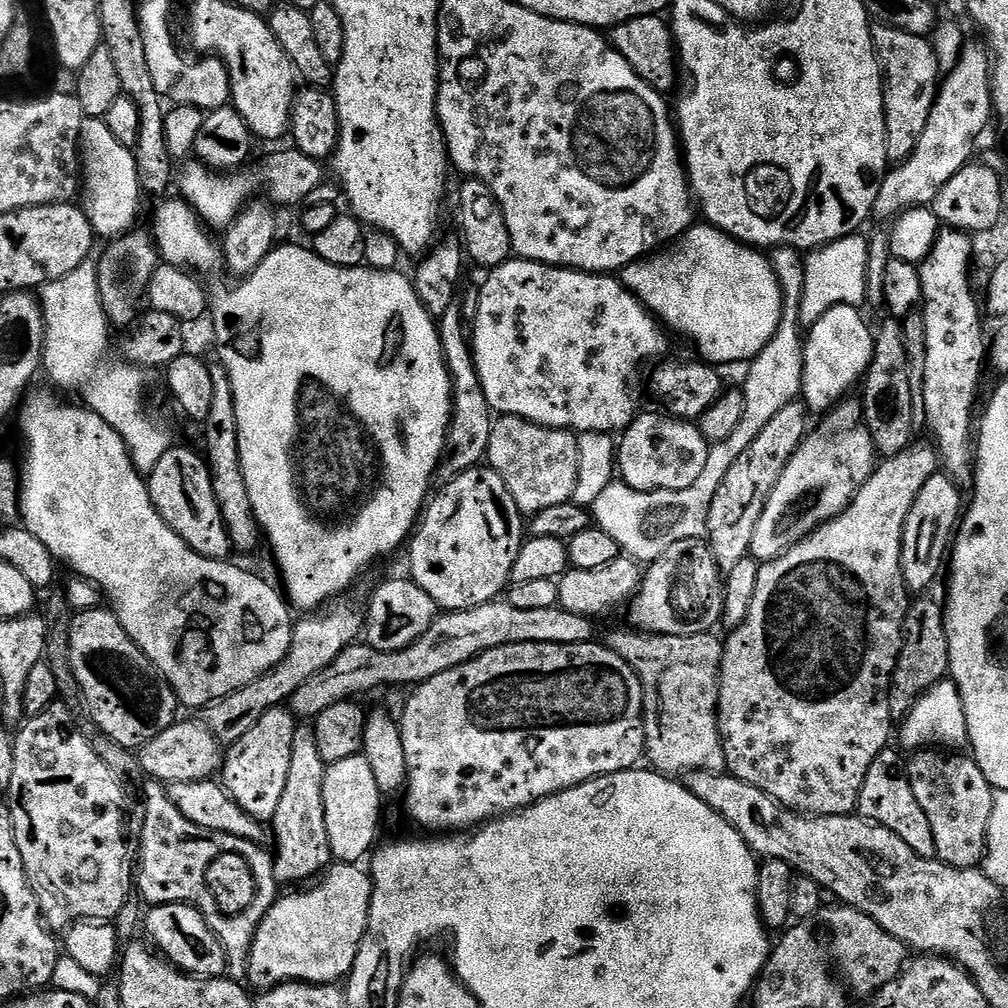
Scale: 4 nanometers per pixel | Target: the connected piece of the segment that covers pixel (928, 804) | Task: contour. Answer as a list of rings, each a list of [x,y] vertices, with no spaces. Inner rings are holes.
[[[916,750],[911,756],[906,764],[910,790],[914,790],[914,798],[918,798],[918,806],[922,806],[930,822],[930,831],[934,834],[935,859],[955,868],[976,868],[988,851],[988,827],[994,795],[992,783],[986,774],[982,774],[971,755],[957,754],[952,750]]]

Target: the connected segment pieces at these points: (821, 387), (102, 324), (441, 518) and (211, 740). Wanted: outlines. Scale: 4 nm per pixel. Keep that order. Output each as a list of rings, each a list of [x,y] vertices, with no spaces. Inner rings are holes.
[[[834,306],[807,329],[804,341],[803,403],[813,413],[827,413],[867,377],[876,358],[876,337],[857,306]],[[848,392],[848,393],[847,393]]]
[[[89,258],[78,266],[70,274],[66,274],[57,280],[49,280],[43,288],[39,289],[38,299],[44,309],[44,362],[43,371],[48,371],[48,376],[56,384],[64,388],[77,388],[81,392],[79,399],[102,422],[106,422],[113,430],[124,439],[132,464],[141,474],[147,474],[158,466],[162,454],[166,454],[170,447],[168,432],[159,428],[152,421],[148,408],[144,405],[144,395],[148,392],[149,373],[138,364],[119,362],[120,364],[108,364],[108,331],[110,325],[108,316],[104,313],[100,287],[98,286],[97,261]]]
[[[477,466],[466,470],[460,476],[447,481],[440,493],[431,497],[422,513],[422,519],[407,545],[407,575],[430,598],[434,598],[437,609],[444,612],[461,612],[474,606],[493,603],[496,596],[509,587],[514,562],[518,562],[520,547],[526,539],[526,520],[514,502],[506,482],[493,468]]]
[[[181,719],[162,730],[158,738],[146,742],[139,749],[140,768],[145,777],[159,780],[165,785],[174,782],[198,782],[215,777],[222,767],[222,745],[215,734],[202,722]]]

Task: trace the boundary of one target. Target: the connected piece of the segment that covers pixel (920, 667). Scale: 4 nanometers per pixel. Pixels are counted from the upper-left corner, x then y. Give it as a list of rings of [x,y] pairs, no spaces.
[[[916,598],[908,605],[908,617],[904,619],[904,644],[892,675],[890,710],[893,717],[900,718],[915,704],[918,697],[949,675],[950,646],[946,612],[928,598]]]

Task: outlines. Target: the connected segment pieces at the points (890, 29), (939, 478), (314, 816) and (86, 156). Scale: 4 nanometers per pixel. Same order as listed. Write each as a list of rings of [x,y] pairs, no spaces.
[[[891,22],[876,24],[872,29],[872,45],[880,63],[880,75],[884,77],[884,117],[886,118],[886,154],[893,165],[901,164],[914,154],[918,146],[918,138],[922,138],[922,130],[926,130],[926,122],[932,113],[936,101],[938,81],[942,76],[942,65],[937,49],[931,39],[915,36],[901,28],[895,28]]]
[[[937,474],[922,486],[918,498],[914,498],[914,506],[910,510],[907,524],[904,527],[904,546],[900,555],[900,565],[904,574],[904,585],[909,593],[924,594],[928,587],[936,580],[936,575],[940,572],[940,567],[945,567],[946,555],[949,553],[950,545],[958,531],[958,525],[962,519],[962,504],[960,508],[959,485],[947,474]]]
[[[300,722],[297,723],[296,733],[294,734],[294,746],[290,750],[290,774],[286,777],[286,790],[282,790],[282,799],[278,802],[278,810],[274,814],[274,818],[270,821],[270,832],[274,837],[274,844],[276,840],[276,848],[274,847],[274,863],[276,865],[276,879],[281,885],[296,886],[301,882],[311,881],[313,878],[319,877],[320,873],[328,867],[332,860],[332,851],[330,850],[330,842],[326,838],[326,810],[322,806],[322,782],[324,781],[325,762],[322,754],[318,754],[318,742],[316,741],[316,729],[311,723]]]
[[[88,118],[85,119],[80,131],[80,162],[82,165],[82,196],[84,192],[82,207],[93,233],[97,237],[115,238],[123,236],[125,232],[133,231],[137,227],[136,215],[140,212],[140,196],[142,197],[135,151],[122,146],[122,142],[118,142],[118,138],[110,134],[110,126],[104,119]]]

